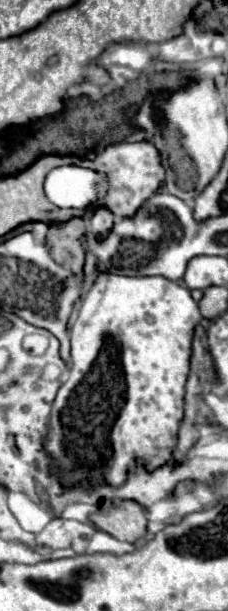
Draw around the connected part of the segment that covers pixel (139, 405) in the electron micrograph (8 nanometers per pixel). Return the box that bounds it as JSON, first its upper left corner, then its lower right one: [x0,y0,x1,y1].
[43,271,203,491]

